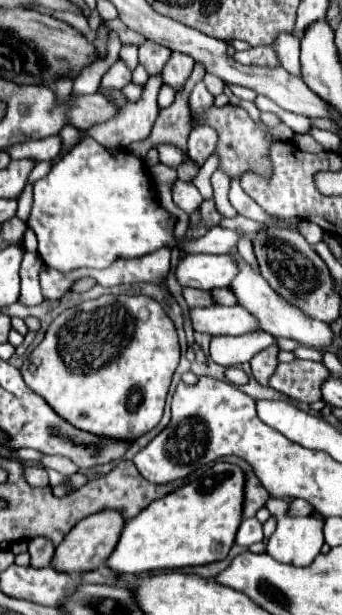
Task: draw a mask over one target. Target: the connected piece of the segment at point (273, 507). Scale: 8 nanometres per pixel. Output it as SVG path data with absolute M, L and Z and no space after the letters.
M272 497L267 501L266 507L270 514L277 519L277 527L267 541L267 553L281 563L289 563L289 565L297 565L297 567L311 565L311 561L319 555L321 545L323 545L323 519L315 517L315 515L309 515L309 517L289 515L289 502L283 499Z

